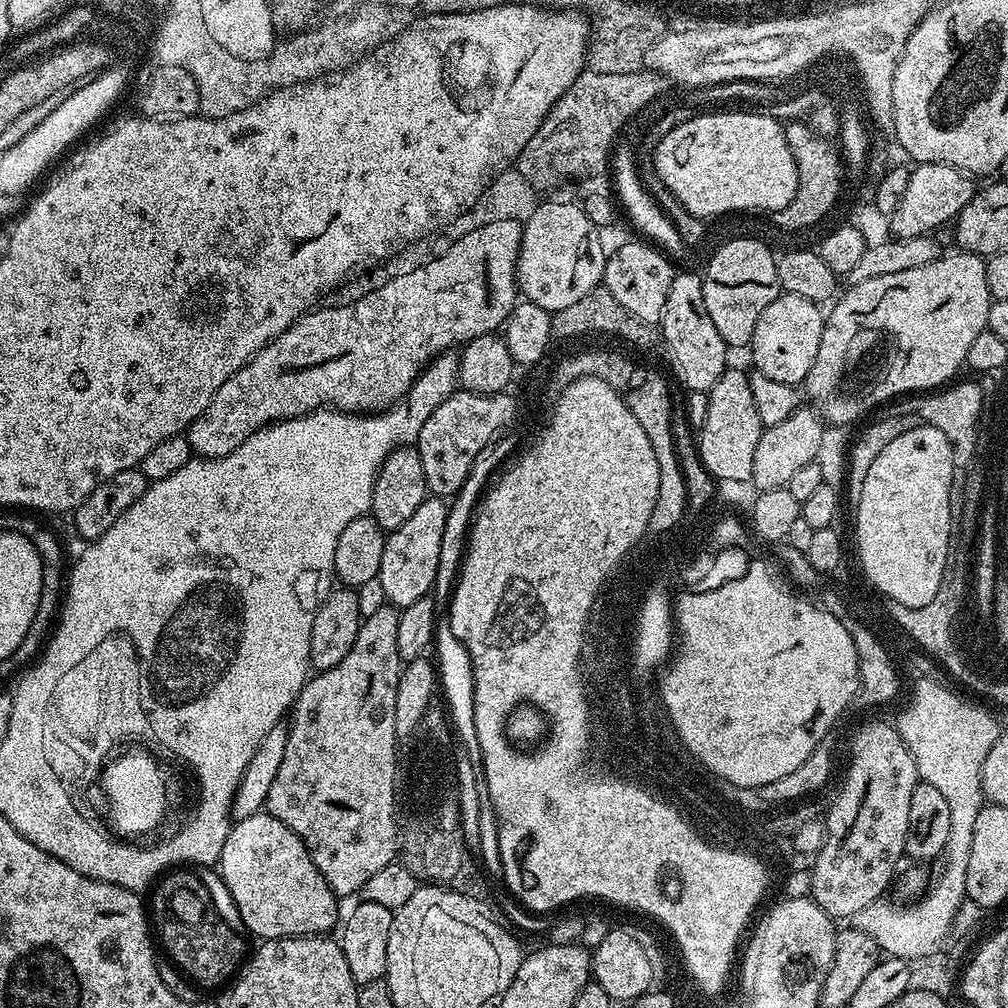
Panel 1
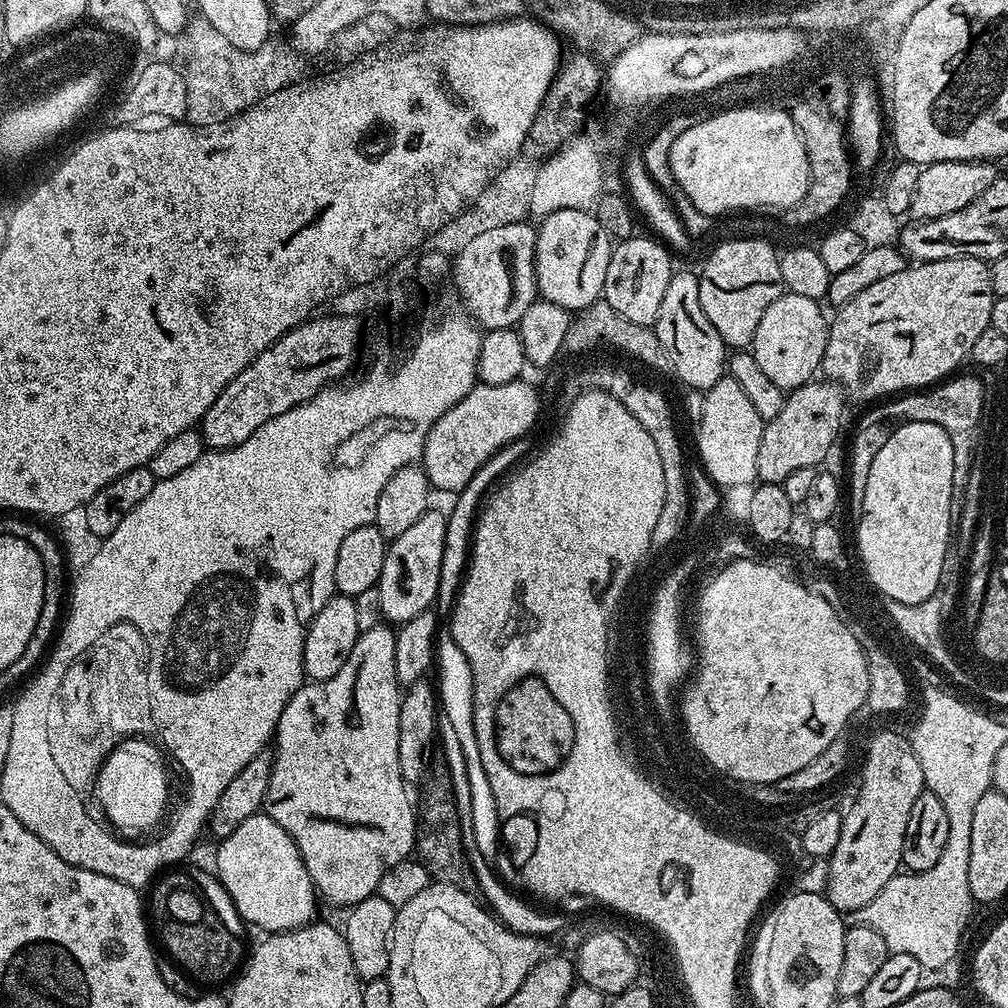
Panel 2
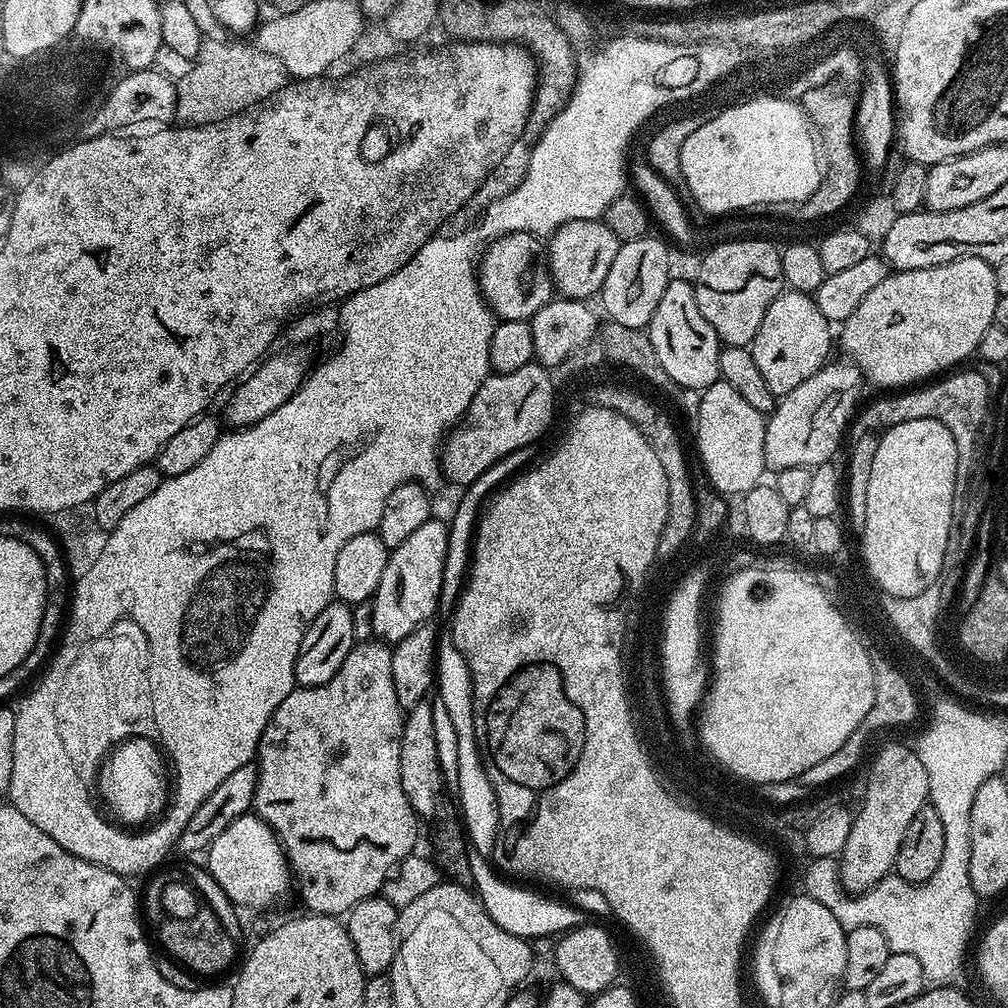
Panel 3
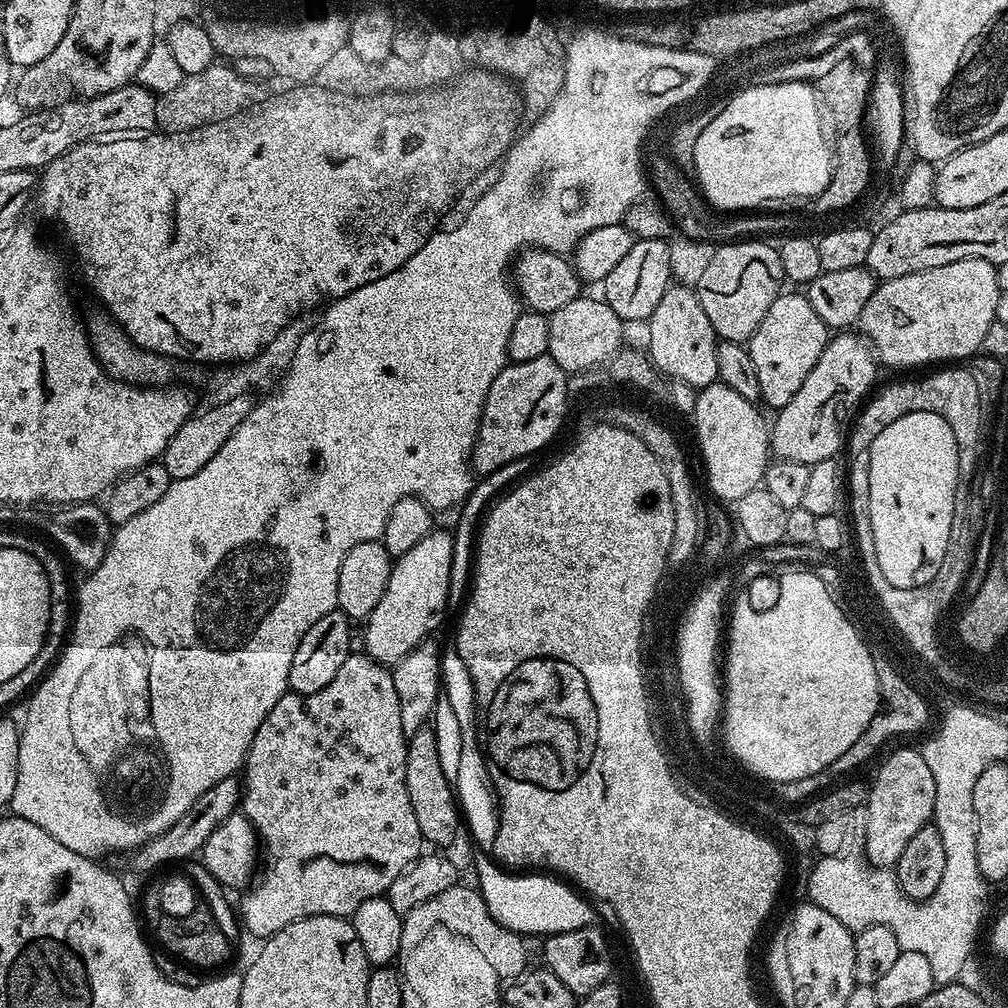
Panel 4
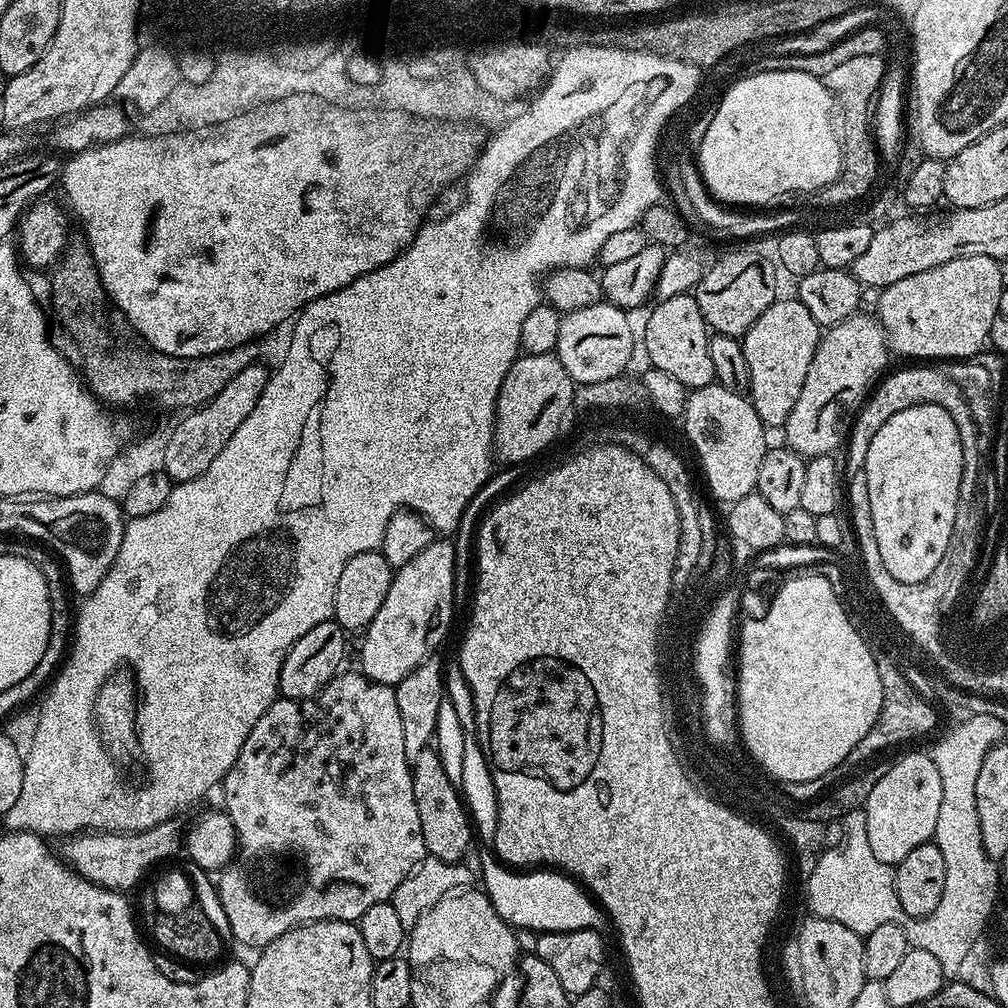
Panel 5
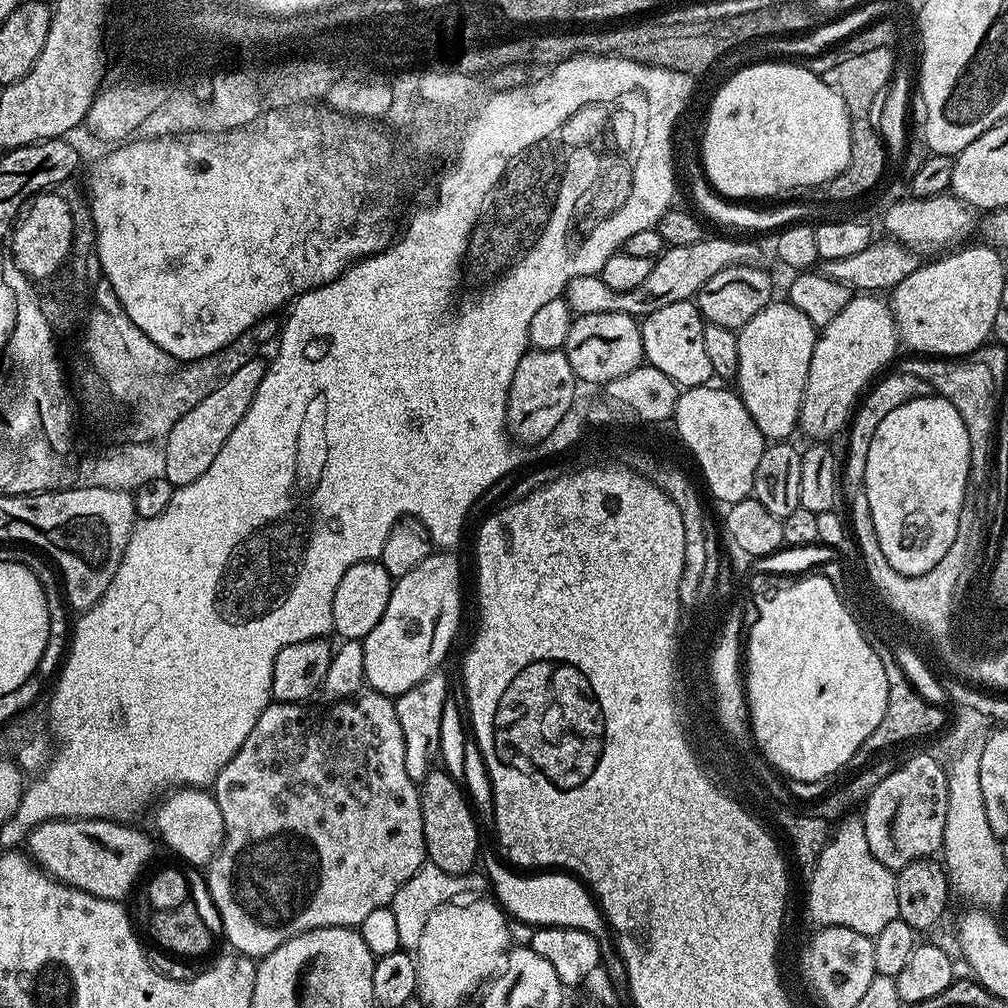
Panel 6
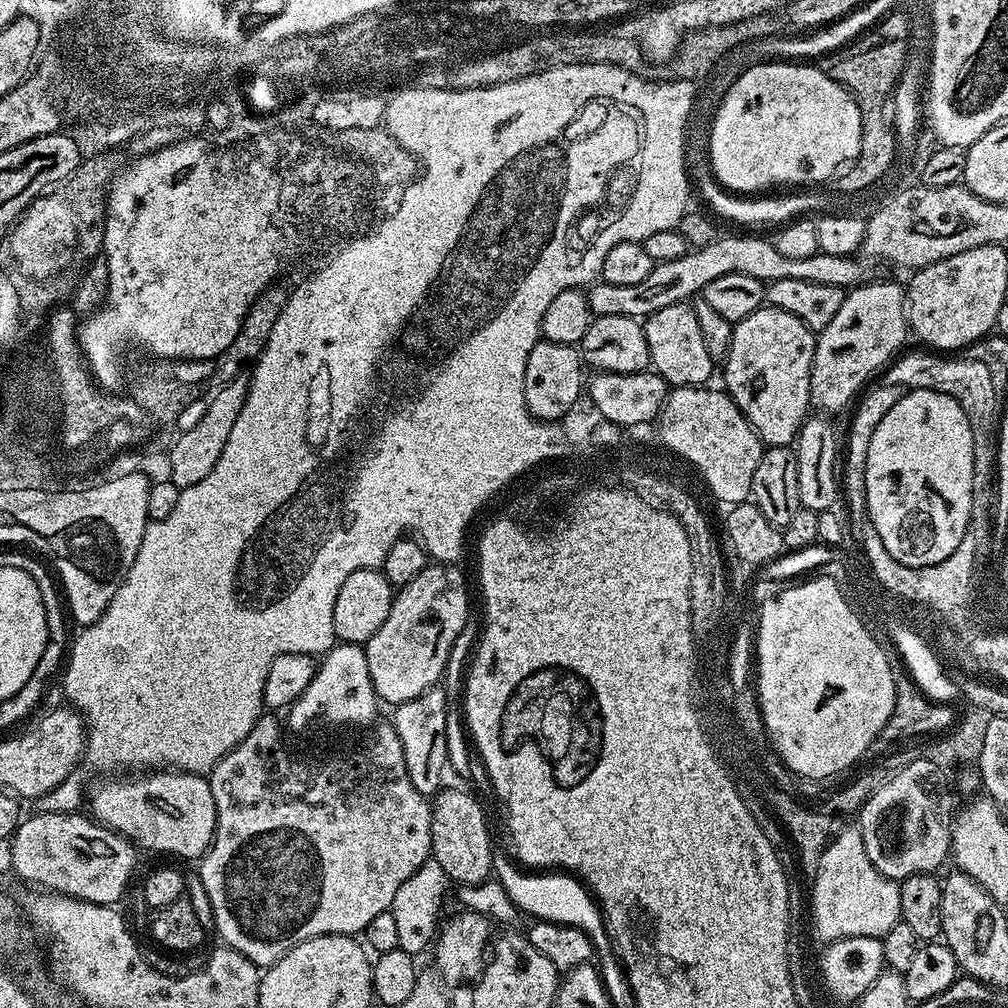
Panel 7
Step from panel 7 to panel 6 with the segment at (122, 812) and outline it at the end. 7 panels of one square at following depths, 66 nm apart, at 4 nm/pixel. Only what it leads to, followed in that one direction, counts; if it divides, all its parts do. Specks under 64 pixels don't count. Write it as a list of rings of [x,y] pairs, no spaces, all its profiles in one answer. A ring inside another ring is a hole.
[[[182,788],[167,793],[155,808],[157,832],[155,835],[158,840],[160,835],[161,842],[170,851],[177,852],[188,864],[201,864],[201,866],[211,864],[224,840],[222,810],[218,810],[215,795],[203,788]]]

